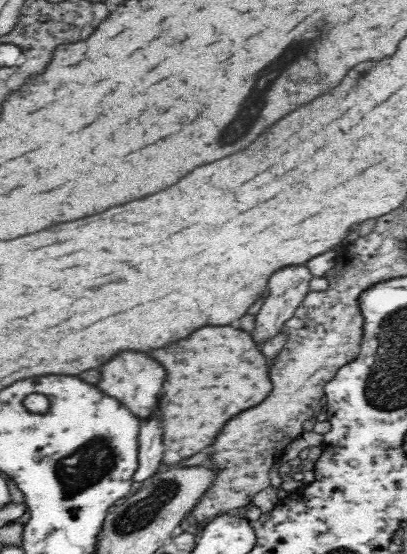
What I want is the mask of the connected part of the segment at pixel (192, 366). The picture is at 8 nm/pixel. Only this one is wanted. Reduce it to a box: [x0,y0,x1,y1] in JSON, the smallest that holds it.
[152,326,272,468]

